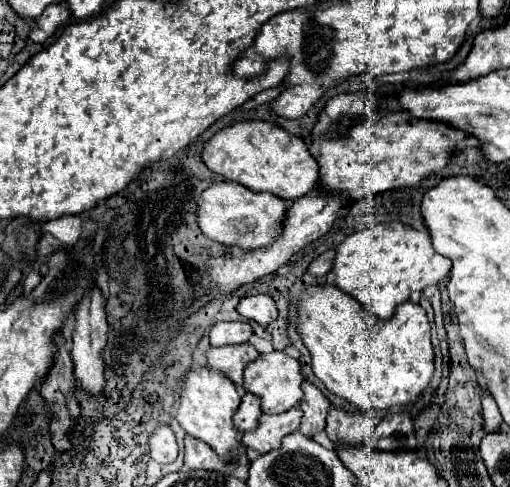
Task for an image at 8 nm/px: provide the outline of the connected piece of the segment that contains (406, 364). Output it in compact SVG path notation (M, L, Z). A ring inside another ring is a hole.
M308 288L298 302L298 332L306 348L312 354L312 370L322 380L328 392L344 398L360 410L390 410L394 406L414 404L422 392L428 388L434 374L434 352L430 344L430 322L422 306L414 302L404 302L396 308L390 320L380 320L368 312L356 298L338 290L328 288Z

